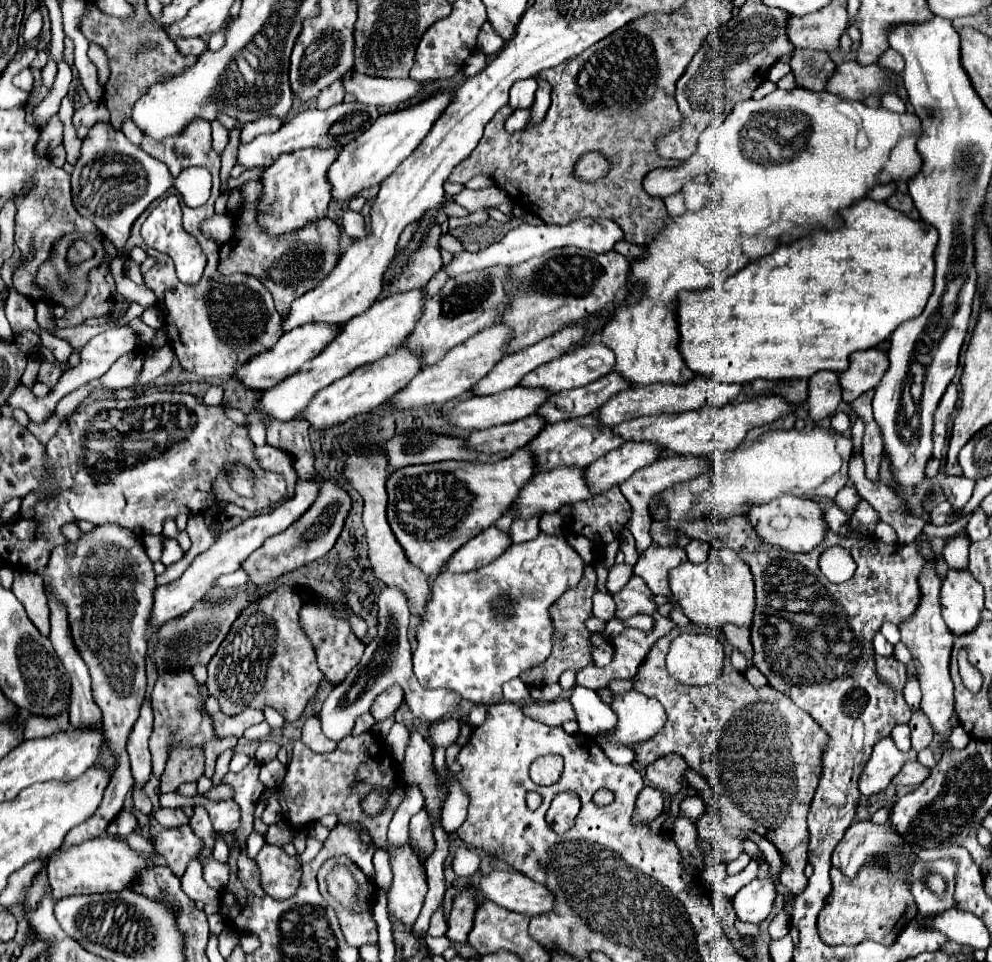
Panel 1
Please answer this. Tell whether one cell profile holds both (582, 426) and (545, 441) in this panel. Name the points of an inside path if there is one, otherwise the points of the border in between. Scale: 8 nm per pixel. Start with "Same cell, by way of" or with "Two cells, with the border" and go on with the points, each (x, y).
Same cell, by way of (563, 432)

